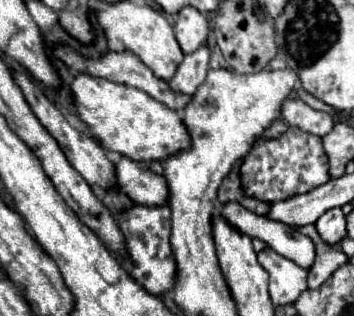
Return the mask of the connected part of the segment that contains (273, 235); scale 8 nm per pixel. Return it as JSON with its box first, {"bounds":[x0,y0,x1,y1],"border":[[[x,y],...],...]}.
{"bounds":[222,202,314,268],"border":[[[230,202],[224,206],[222,216],[240,232],[248,234],[250,238],[258,238],[266,242],[274,252],[282,254],[284,258],[296,262],[302,268],[310,268],[314,264],[314,242],[300,234],[296,228],[270,220],[268,216],[258,216],[238,202]]]}

